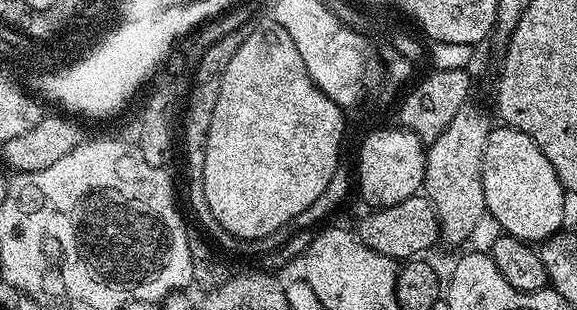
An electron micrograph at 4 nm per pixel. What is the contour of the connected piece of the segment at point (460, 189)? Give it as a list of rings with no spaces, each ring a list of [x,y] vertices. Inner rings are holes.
[[[465,105],[455,114],[454,121],[442,129],[440,136],[427,144],[422,191],[436,210],[441,240],[452,247],[466,242],[475,233],[480,218],[485,218],[482,157],[486,153],[488,132],[493,126],[493,120],[488,120],[482,108]]]

